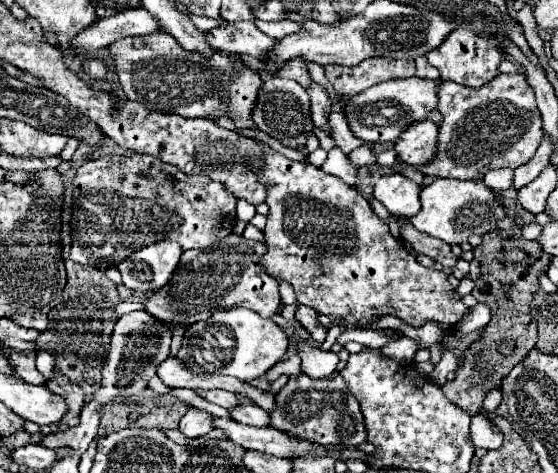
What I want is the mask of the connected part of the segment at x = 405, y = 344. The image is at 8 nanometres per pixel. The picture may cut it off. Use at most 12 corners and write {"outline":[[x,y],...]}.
{"outline":[[406,336],[382,346],[396,362],[414,364],[418,344]]}

